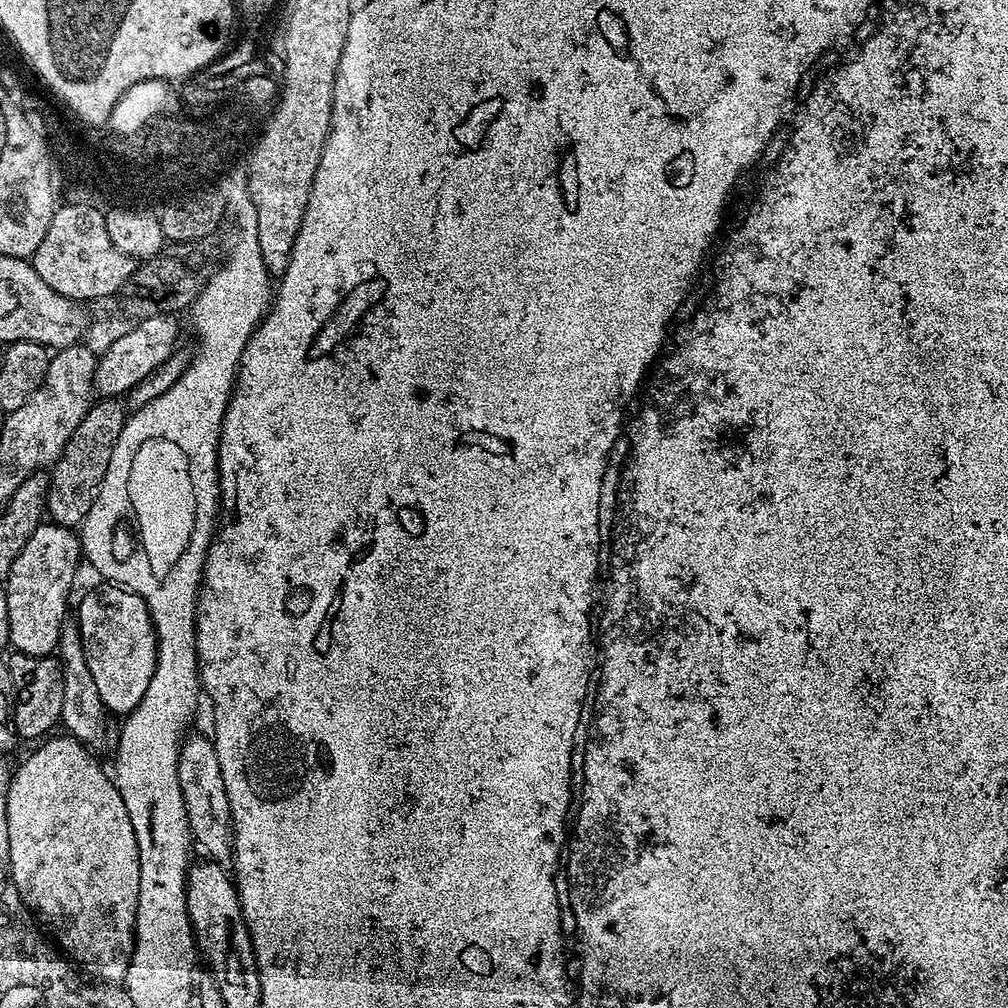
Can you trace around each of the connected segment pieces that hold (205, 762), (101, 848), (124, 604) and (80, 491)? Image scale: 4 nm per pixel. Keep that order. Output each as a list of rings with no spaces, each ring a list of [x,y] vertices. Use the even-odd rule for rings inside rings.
[[[185,735],[178,754],[178,784],[182,786],[182,798],[186,802],[186,818],[199,851],[201,848],[209,861],[228,866],[232,864],[232,815],[230,798],[226,798],[226,782],[222,782],[222,766],[218,766],[218,754],[214,750],[212,740],[207,735],[192,735]]]
[[[67,734],[53,735],[36,748],[20,765],[15,765],[9,782],[9,797],[6,798],[6,822],[10,830],[10,854],[8,855],[7,871],[12,871],[11,883],[20,892],[27,908],[45,925],[52,927],[51,935],[58,945],[59,951],[73,965],[85,968],[90,975],[96,976],[100,982],[123,981],[132,961],[132,951],[136,945],[136,911],[138,910],[138,878],[140,877],[140,859],[138,858],[138,842],[134,838],[134,826],[130,826],[130,814],[126,810],[126,802],[122,802],[122,794],[118,794],[115,779],[104,773],[104,768],[95,760],[93,753],[85,744],[80,744]]]
[[[119,586],[104,587],[108,588],[88,592],[80,600],[80,637],[90,678],[98,686],[105,709],[123,718],[142,702],[142,694],[154,678],[156,627],[142,597]]]
[[[100,398],[88,409],[82,422],[78,422],[78,430],[70,434],[70,442],[66,442],[62,454],[50,469],[46,512],[51,523],[70,529],[84,523],[86,514],[90,514],[90,506],[94,506],[94,498],[98,498],[102,478],[106,478],[110,454],[114,450],[114,442],[118,442],[118,434],[122,434],[125,419],[126,404],[123,399]]]

